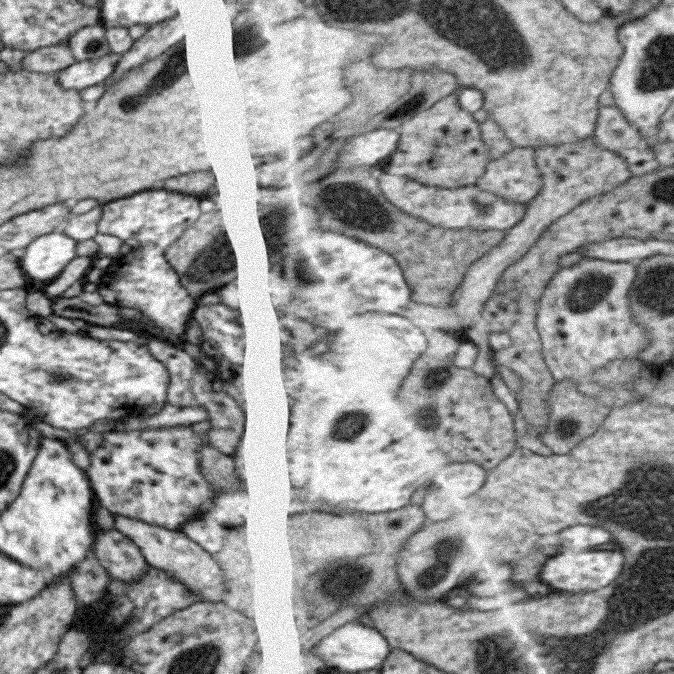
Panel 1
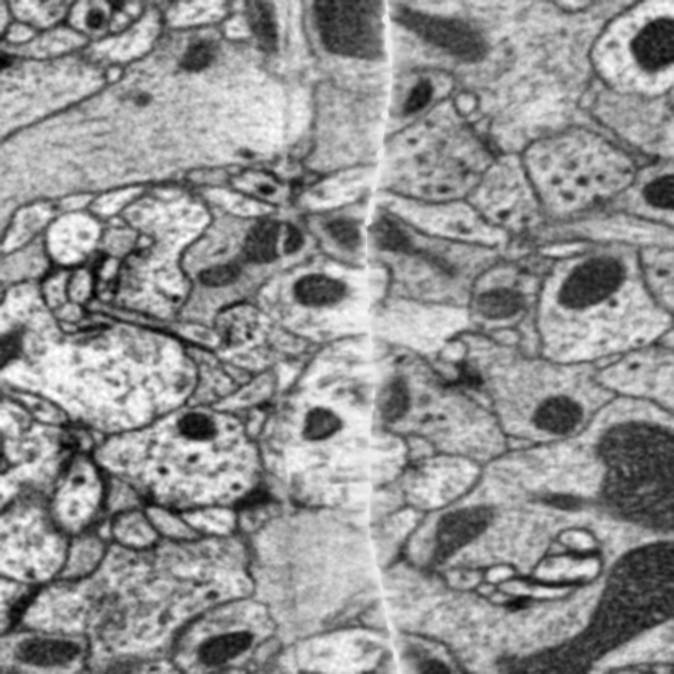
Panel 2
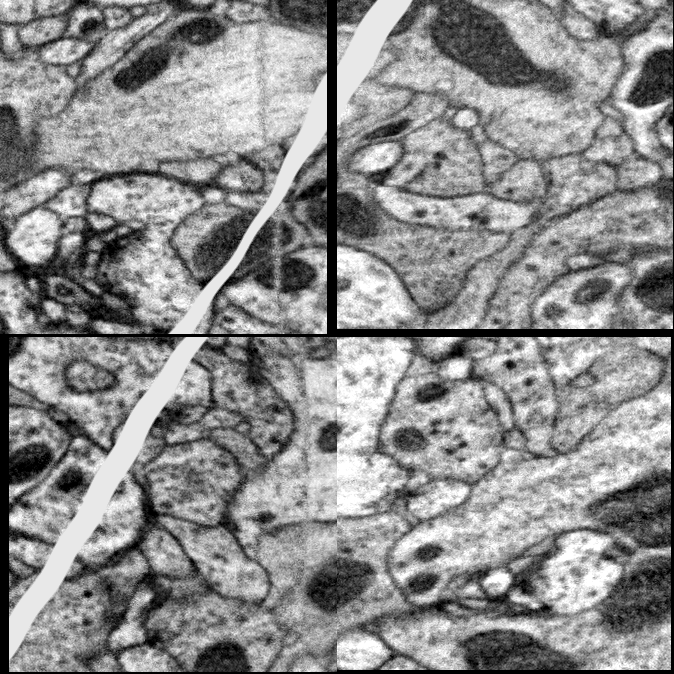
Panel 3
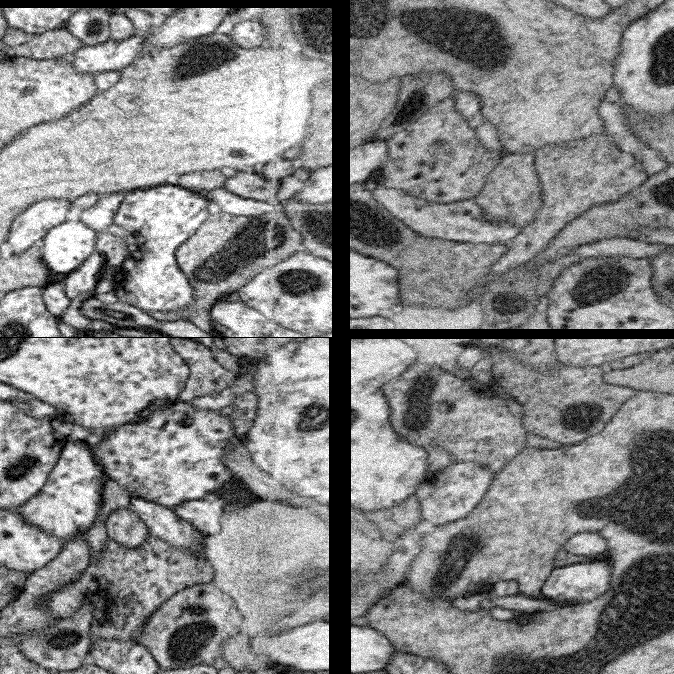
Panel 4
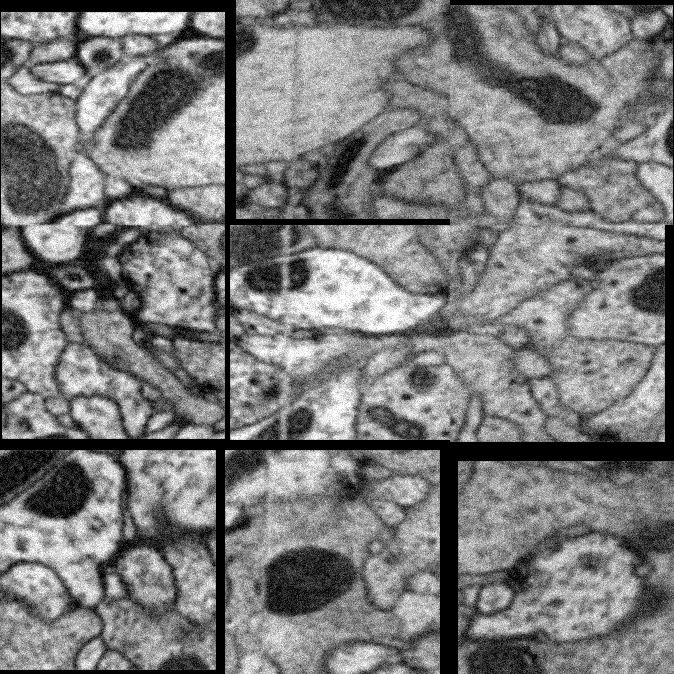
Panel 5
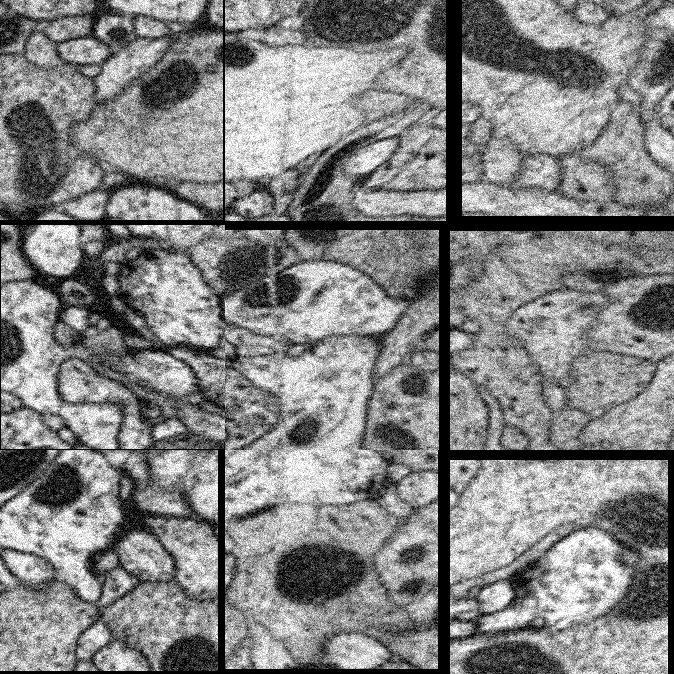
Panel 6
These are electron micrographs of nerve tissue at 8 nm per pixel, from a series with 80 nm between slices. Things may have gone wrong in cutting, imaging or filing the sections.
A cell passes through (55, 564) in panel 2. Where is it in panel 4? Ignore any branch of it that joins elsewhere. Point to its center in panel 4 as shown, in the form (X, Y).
(2, 536)

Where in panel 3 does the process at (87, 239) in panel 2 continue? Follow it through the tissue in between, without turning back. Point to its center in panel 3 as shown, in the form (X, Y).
(33, 241)

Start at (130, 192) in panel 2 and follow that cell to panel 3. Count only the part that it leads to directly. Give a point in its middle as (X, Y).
(70, 202)

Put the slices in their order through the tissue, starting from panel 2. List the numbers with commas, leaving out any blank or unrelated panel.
2, 4, 1, 3, 6, 5

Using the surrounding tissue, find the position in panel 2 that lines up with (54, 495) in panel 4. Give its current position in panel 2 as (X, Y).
(60, 505)

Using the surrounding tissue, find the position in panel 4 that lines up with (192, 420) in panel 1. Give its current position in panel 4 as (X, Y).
(209, 409)

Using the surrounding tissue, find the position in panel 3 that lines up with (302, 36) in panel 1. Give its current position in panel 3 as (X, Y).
(256, 39)

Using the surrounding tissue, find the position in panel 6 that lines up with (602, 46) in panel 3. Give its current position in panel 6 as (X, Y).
(611, 24)

